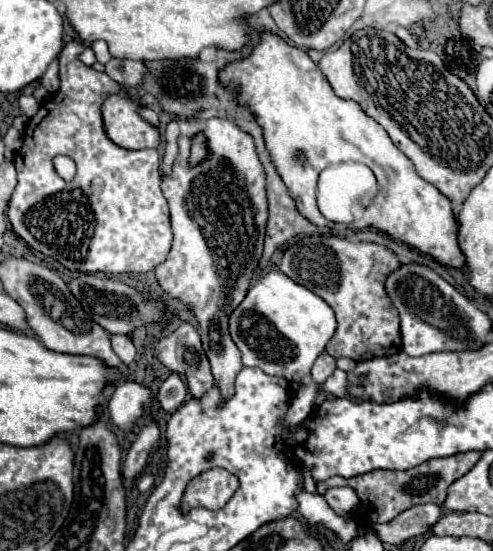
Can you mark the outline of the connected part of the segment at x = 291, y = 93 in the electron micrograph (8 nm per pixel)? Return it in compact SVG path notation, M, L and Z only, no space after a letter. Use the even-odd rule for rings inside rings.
M264 30L250 56L224 66L218 78L222 86L230 86L234 94L238 94L242 106L250 106L250 112L262 128L270 158L304 218L316 226L336 228L336 224L326 220L316 206L318 174L330 164L348 160L362 162L376 174L382 198L374 198L366 208L364 218L352 222L350 228L376 228L394 240L402 240L432 256L444 266L462 268L464 256L456 242L458 224L450 200L436 186L418 176L414 164L392 144L386 130L382 130L358 102L334 94L306 50L290 46L284 38Z

